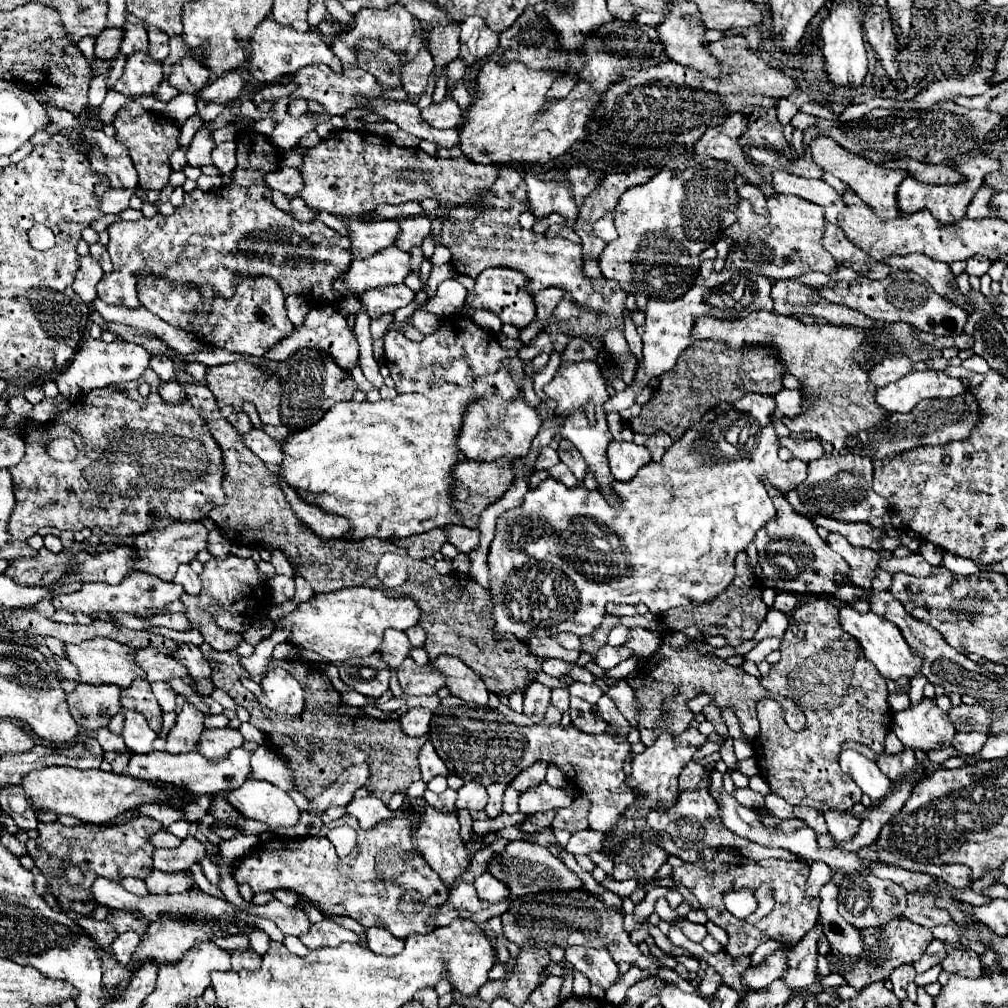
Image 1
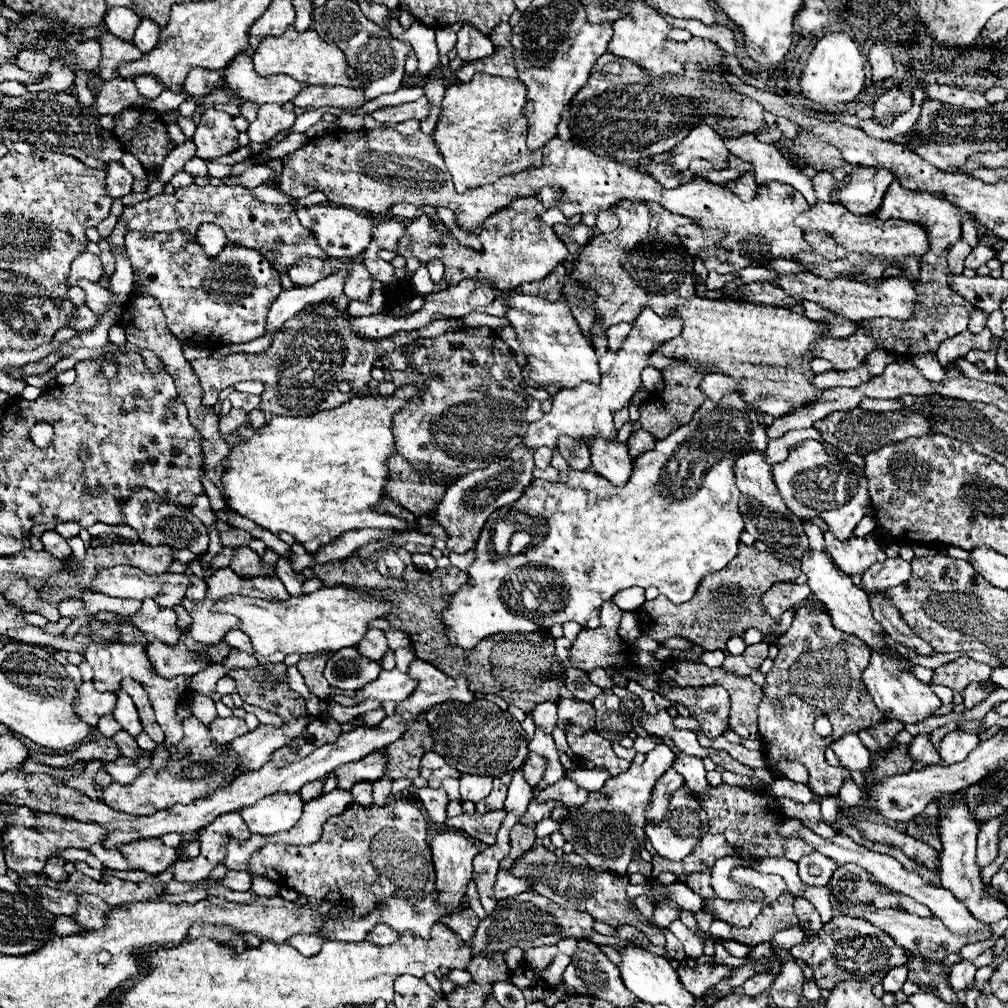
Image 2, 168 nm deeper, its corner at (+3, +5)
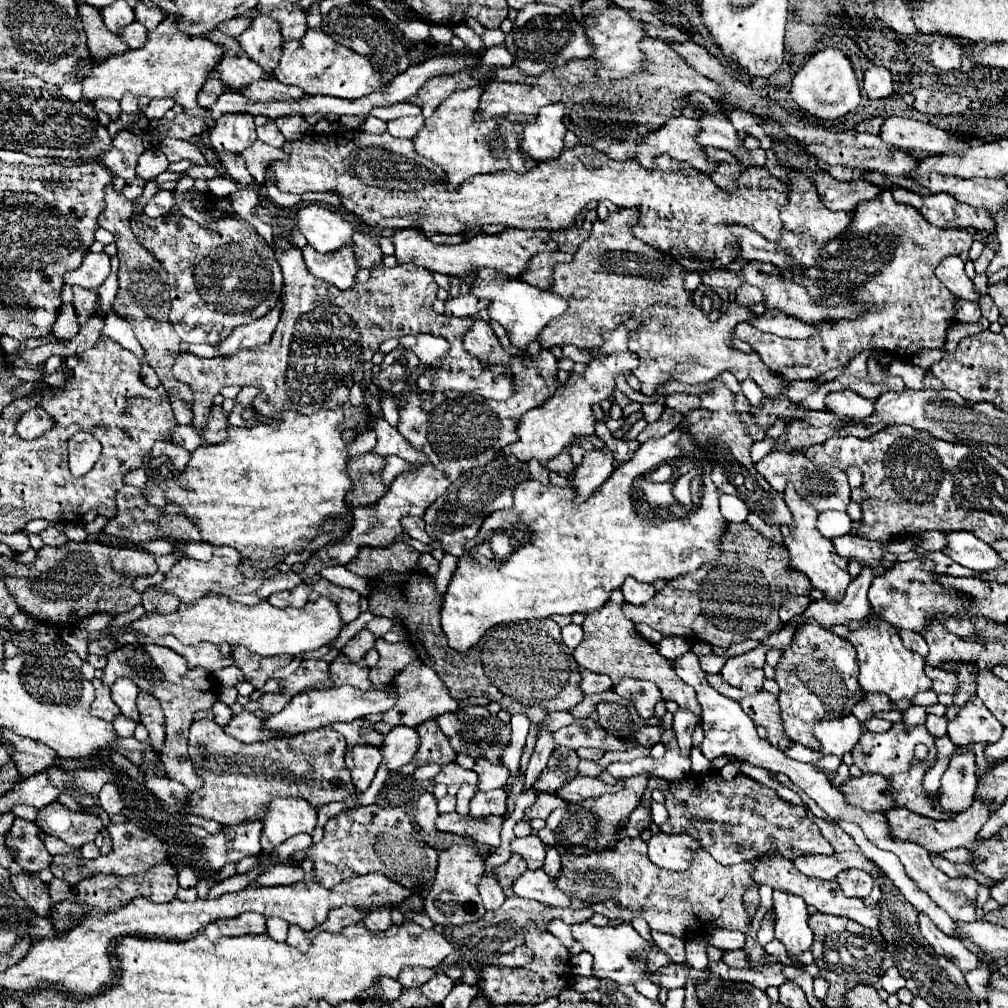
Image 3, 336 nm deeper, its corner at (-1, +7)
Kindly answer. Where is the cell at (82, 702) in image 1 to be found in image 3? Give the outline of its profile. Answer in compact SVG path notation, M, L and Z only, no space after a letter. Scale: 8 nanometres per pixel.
M94 678L92 684L96 688L96 698L94 698L92 706L90 706L90 714L96 716L96 718L100 718L100 720L112 722L120 714L120 710L118 710L118 706L110 698L110 688L102 686L102 682L98 678Z

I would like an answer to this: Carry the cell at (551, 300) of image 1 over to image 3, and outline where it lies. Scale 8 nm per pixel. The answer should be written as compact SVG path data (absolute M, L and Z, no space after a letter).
M552 252L552 254L538 254L532 258L530 262L530 268L526 274L522 274L524 282L536 286L536 288L542 288L542 290L550 290L552 286L552 268L556 262L562 260L562 254L566 252Z

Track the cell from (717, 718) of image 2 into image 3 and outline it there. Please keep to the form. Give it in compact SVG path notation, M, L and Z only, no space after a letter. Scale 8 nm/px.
M614 590L610 594L608 604L602 610L590 612L582 624L584 628L584 640L578 644L578 648L572 652L574 660L578 662L580 668L586 668L590 672L598 672L598 674L608 674L612 678L614 684L618 684L620 678L642 678L642 680L650 680L654 682L664 700L674 700L678 706L688 708L692 714L696 714L696 718L702 718L700 714L700 702L696 700L696 692L692 690L692 686L688 686L686 682L680 682L680 678L676 678L676 672L672 670L670 660L666 660L664 656L660 656L656 652L656 648L644 640L634 624L622 614L622 592Z

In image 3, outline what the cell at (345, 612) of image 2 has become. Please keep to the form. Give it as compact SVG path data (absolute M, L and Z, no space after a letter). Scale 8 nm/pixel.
M204 596L190 604L180 604L174 614L144 614L138 622L132 624L134 630L146 634L148 638L160 638L164 634L176 636L182 644L198 646L200 642L222 644L228 642L232 646L246 646L250 652L260 656L276 656L276 654L300 654L318 650L324 644L330 644L338 638L344 622L340 618L338 606L328 602L328 598L318 598L316 602L308 602L302 608L276 608L270 602L262 600L256 606L232 604L224 596Z

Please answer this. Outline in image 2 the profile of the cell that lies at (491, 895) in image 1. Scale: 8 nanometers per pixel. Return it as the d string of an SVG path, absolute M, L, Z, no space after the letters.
M508 870L498 872L498 880L494 884L494 894L498 900L512 898L512 896L518 896L522 892L532 892L532 884L526 878L516 878Z

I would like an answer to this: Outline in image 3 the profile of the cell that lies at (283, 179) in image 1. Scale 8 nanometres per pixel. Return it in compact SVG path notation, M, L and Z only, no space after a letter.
M192 166L192 168L186 170L186 174L192 176L194 180L198 180L198 178L206 178L206 180L210 180L210 178L220 176L218 170L216 170L214 166Z

